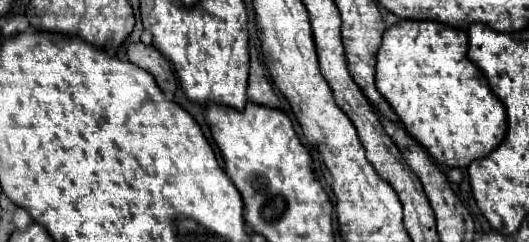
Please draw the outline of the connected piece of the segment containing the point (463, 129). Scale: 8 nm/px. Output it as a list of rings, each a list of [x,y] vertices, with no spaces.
[[[403,19],[399,23],[395,23],[393,27],[389,27],[383,33],[383,43],[377,51],[377,65],[375,65],[375,85],[379,89],[379,93],[387,99],[387,103],[391,105],[391,109],[397,113],[397,117],[401,119],[405,131],[415,137],[415,141],[419,145],[423,145],[427,149],[427,153],[439,163],[439,165],[447,165],[447,167],[467,167],[473,159],[477,157],[485,157],[485,153],[493,151],[497,145],[501,145],[505,133],[507,133],[507,115],[505,115],[505,107],[501,105],[501,101],[491,93],[487,81],[483,75],[479,75],[481,71],[467,59],[467,33],[455,27],[449,27],[445,23],[437,23],[437,21],[411,21],[411,19]]]

